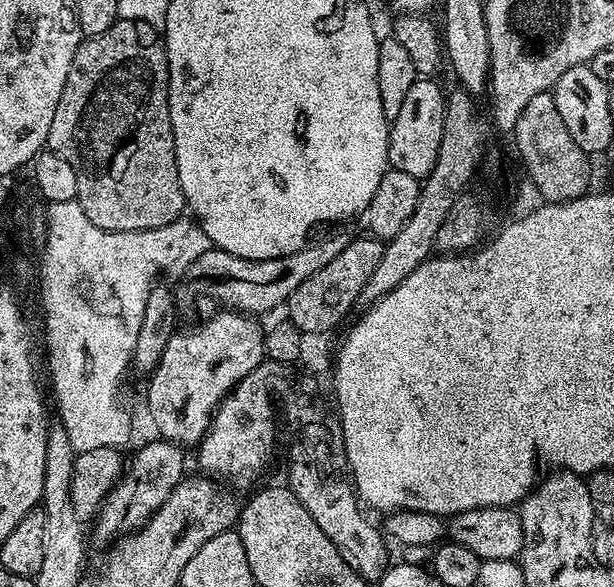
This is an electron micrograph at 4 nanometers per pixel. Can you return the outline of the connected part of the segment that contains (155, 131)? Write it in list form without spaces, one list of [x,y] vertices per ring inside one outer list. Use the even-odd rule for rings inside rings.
[[[119,20],[105,34],[86,37],[79,49],[73,54],[73,66],[69,66],[69,78],[65,78],[65,86],[61,90],[61,102],[57,102],[57,110],[53,110],[53,126],[49,126],[47,148],[61,154],[73,171],[77,173],[77,194],[81,210],[85,210],[85,218],[93,222],[93,226],[101,226],[101,230],[114,232],[144,232],[161,226],[169,226],[180,219],[187,208],[187,199],[181,190],[181,182],[177,178],[177,158],[173,142],[173,126],[169,122],[169,102],[167,101],[167,50],[165,41],[153,26],[145,26],[145,22]]]

